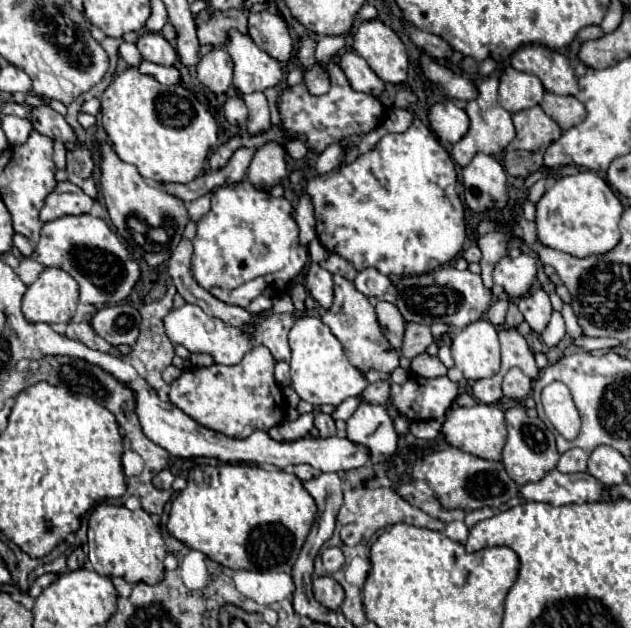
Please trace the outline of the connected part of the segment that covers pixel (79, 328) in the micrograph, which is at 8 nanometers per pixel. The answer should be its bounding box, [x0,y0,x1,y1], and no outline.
[67,322,125,358]

